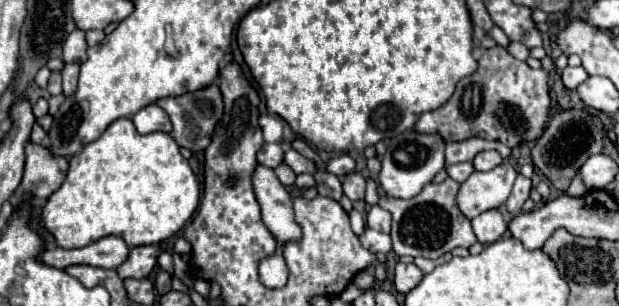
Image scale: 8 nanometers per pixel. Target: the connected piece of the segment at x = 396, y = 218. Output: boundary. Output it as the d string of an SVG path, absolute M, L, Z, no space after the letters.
M450 177L442 183L428 183L422 193L418 193L412 199L394 199L388 195L380 195L378 205L392 215L392 247L398 255L410 255L410 257L428 257L436 259L444 253L450 253L456 247L470 247L478 239L472 231L472 223L456 205L456 193L458 183Z

